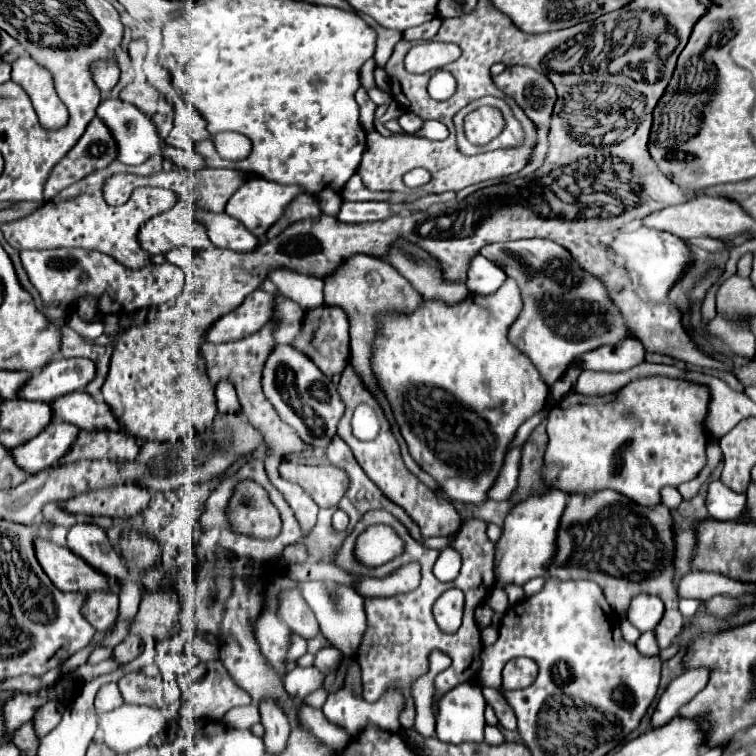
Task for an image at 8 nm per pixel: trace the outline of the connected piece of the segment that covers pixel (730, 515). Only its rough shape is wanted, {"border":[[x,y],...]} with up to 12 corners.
{"border":[[723,482],[707,488],[707,512],[717,520],[737,520],[745,494]]}

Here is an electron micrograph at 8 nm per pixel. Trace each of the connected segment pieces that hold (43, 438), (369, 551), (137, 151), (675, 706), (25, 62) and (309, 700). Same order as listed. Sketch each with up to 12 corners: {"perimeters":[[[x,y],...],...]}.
{"perimeters":[[[53,420],[35,440],[13,448],[27,474],[65,456],[77,426]],[[391,526],[359,534],[355,558],[377,568],[401,556],[403,540]],[[107,100],[96,114],[119,144],[119,162],[167,158],[151,118]],[[711,668],[685,670],[659,698],[651,724],[667,724],[705,688]],[[29,56],[11,80],[29,94],[41,126],[65,126],[69,113],[51,74]],[[317,690],[303,700],[303,704],[319,708],[325,704],[327,690]]]}

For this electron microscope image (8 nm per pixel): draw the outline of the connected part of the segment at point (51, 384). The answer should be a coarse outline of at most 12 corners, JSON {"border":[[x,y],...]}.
{"border":[[55,358],[19,398],[51,402],[95,376],[87,358]]}

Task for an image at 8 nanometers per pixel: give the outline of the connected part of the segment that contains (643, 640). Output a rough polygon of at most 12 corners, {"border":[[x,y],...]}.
{"border":[[653,632],[641,634],[635,642],[643,656],[655,656],[659,646]]}

